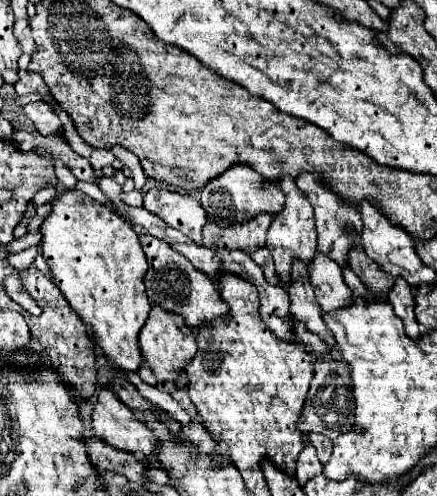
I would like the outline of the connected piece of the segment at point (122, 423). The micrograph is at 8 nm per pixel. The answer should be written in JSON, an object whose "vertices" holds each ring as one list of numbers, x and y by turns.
{"vertices":[[106,386,98,388,98,400,92,410,92,430,100,440,118,450,152,454,156,448,156,438,146,424]]}

